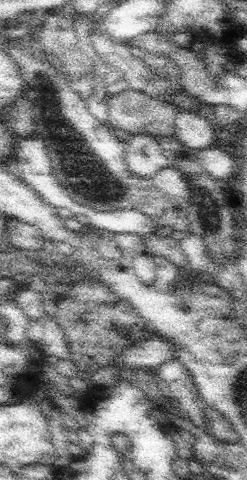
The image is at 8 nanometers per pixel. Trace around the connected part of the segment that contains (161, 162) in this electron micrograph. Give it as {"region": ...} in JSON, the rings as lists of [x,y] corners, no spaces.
{"region":[[[141,133],[126,139],[126,162],[131,172],[150,178],[158,170],[172,166],[172,157],[164,155],[164,148],[153,135]]]}

